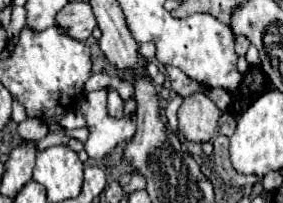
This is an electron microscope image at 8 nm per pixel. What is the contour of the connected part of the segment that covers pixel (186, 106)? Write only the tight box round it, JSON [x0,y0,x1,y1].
[179,93,221,141]

